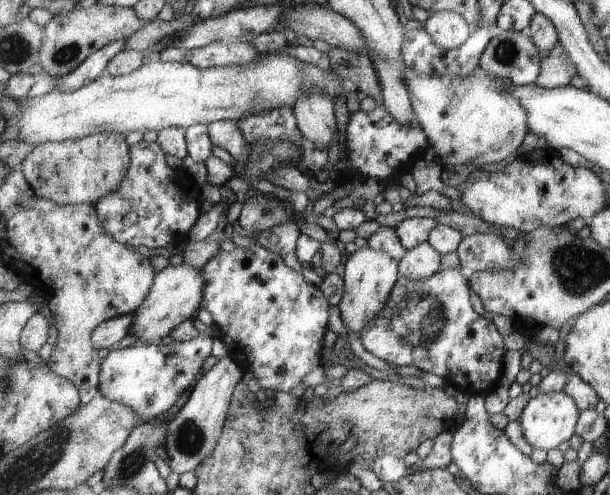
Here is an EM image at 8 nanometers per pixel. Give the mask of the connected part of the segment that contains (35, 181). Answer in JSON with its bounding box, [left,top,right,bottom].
[20,133,130,207]

